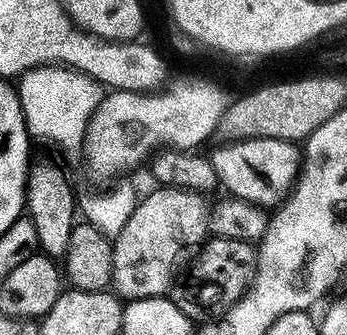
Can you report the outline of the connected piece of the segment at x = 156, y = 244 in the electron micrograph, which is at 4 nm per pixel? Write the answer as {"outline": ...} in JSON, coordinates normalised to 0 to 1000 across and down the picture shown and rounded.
{"outline":[[[467,555],[444,567],[450,573],[398,600],[372,663],[326,716],[320,860],[334,884],[366,901],[481,884],[507,821],[504,785],[516,761],[536,740],[582,731],[602,704],[602,609],[582,597],[588,588],[576,576]]]}

